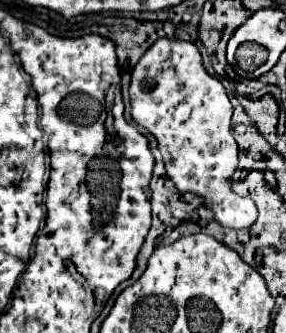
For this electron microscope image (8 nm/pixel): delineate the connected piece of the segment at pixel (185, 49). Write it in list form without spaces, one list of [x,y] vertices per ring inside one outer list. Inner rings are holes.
[[[178,38],[156,40],[132,70],[130,104],[132,104],[132,120],[138,126],[146,128],[158,140],[158,150],[162,152],[162,156],[172,156],[172,160],[166,162],[166,174],[174,180],[180,192],[192,192],[196,196],[210,200],[204,202],[206,208],[212,210],[214,218],[226,228],[240,230],[254,224],[254,220],[258,218],[255,203],[250,198],[234,194],[230,188],[232,174],[236,172],[238,166],[238,144],[232,136],[232,126],[230,126],[232,104],[228,100],[222,82],[210,76],[202,66],[202,56],[196,44]]]

